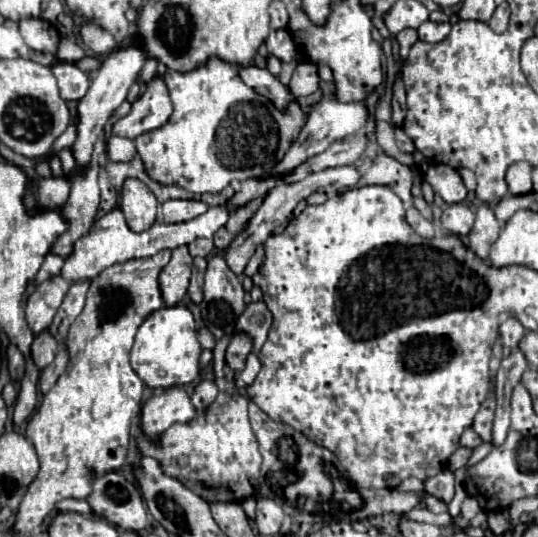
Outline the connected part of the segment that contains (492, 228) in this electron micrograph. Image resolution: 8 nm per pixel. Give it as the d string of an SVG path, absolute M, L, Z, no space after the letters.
M481 206L477 210L477 220L475 220L475 226L473 230L467 234L467 242L469 242L469 248L481 258L487 262L487 256L489 256L489 250L493 246L493 242L497 240L497 232L499 232L499 222L495 220L493 216L493 210L487 208L487 206Z

